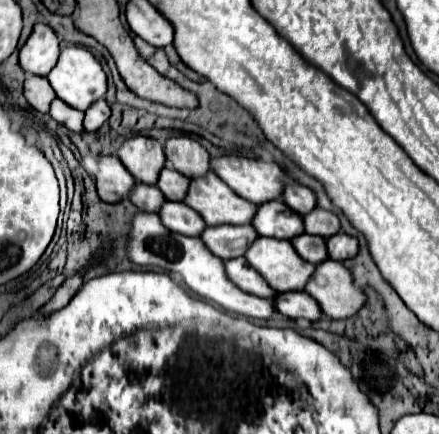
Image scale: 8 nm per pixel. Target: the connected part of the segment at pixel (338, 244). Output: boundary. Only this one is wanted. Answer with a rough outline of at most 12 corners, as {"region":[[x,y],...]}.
{"region":[[346,233],[328,239],[330,257],[350,259],[358,253],[358,239]]}

